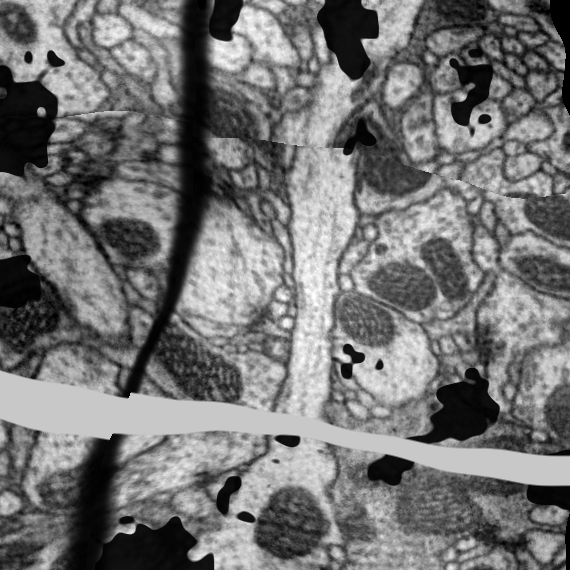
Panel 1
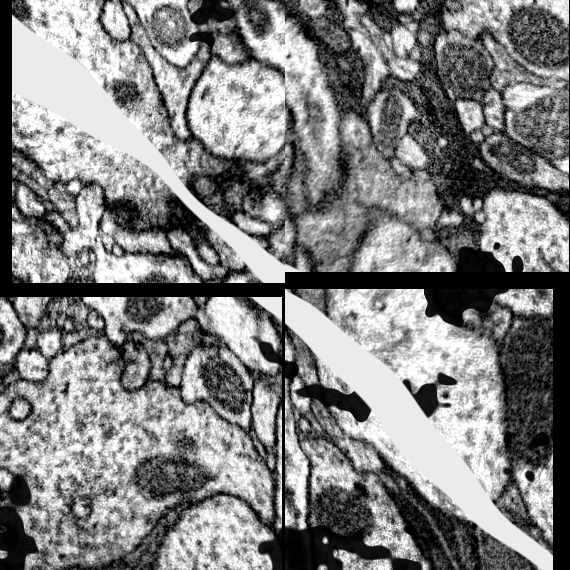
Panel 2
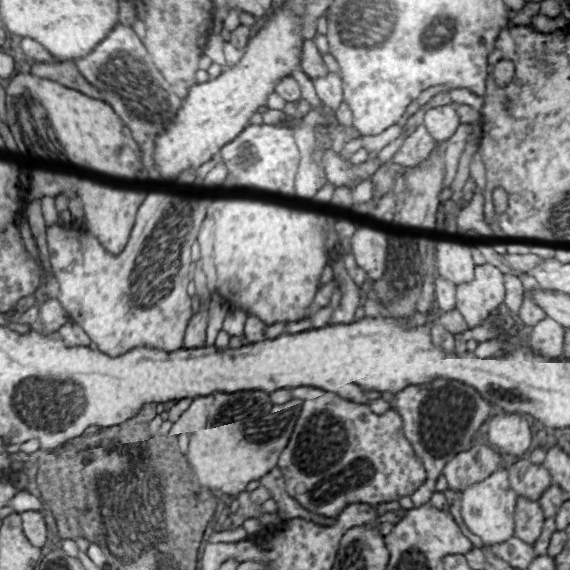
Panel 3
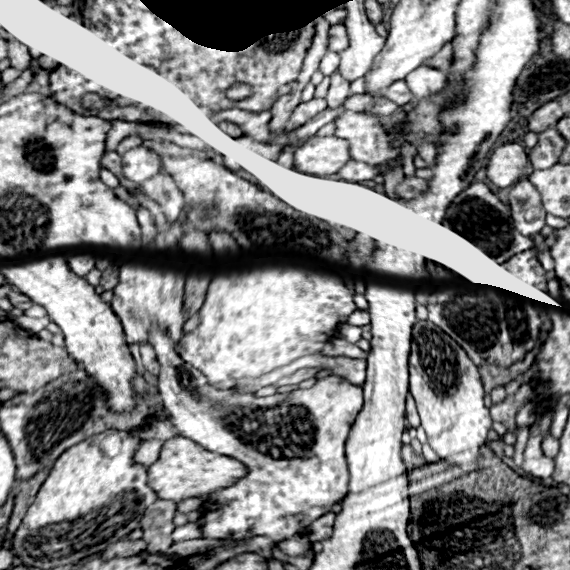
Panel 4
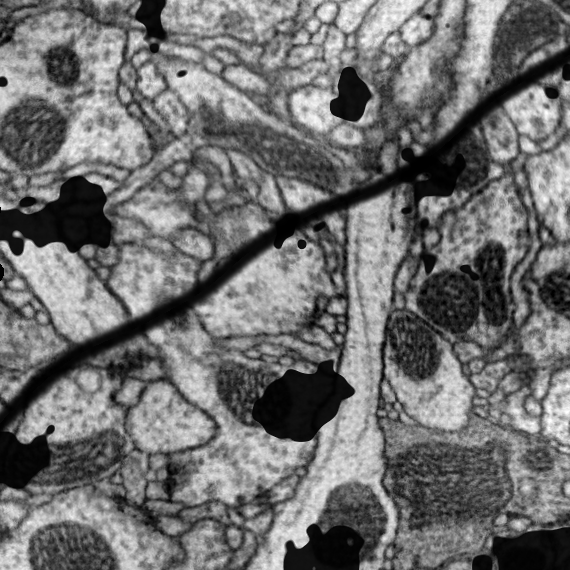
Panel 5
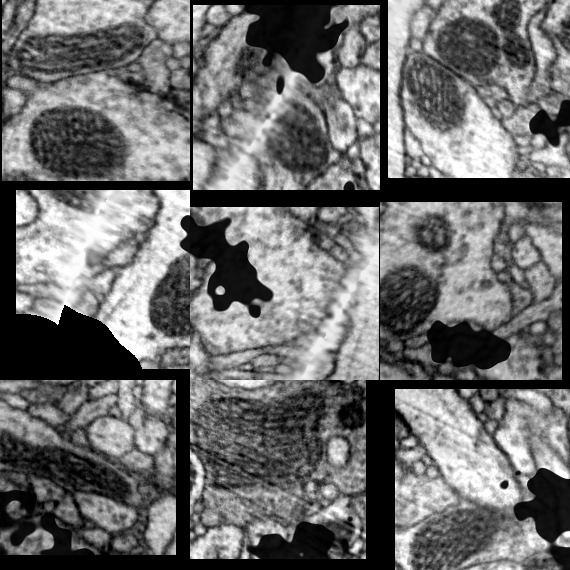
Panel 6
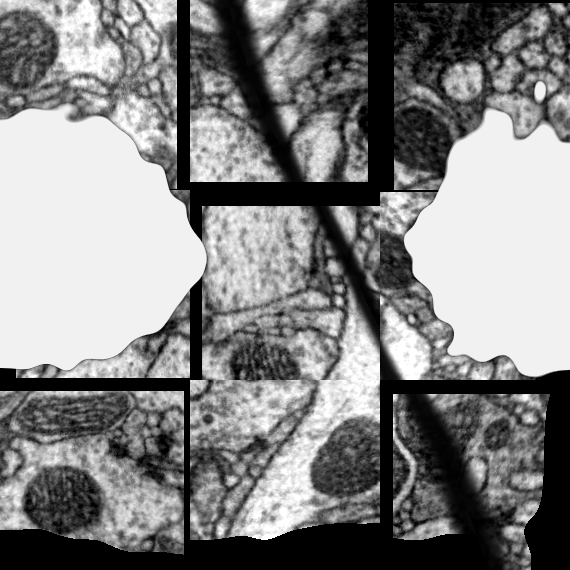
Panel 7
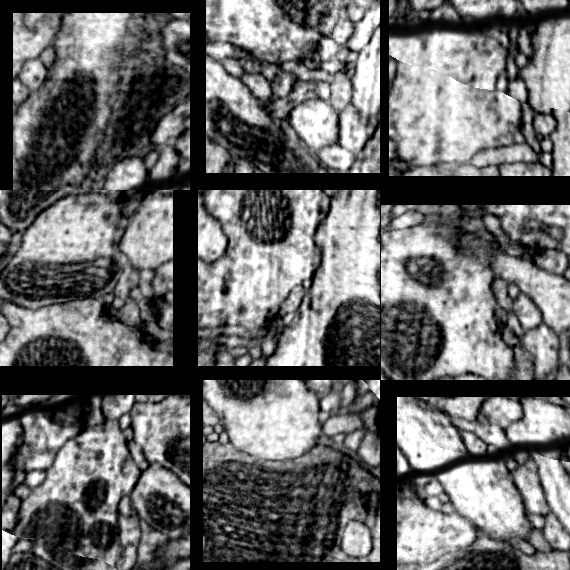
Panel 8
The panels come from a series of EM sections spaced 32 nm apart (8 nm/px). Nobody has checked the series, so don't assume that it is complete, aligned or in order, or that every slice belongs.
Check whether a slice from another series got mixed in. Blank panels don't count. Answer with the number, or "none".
2

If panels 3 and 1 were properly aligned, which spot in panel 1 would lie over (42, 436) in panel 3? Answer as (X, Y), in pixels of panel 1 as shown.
(331, 543)

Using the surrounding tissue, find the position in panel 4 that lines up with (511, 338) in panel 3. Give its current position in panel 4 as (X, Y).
(419, 119)

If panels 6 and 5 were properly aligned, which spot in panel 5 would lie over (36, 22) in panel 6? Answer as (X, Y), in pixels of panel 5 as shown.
(26, 427)

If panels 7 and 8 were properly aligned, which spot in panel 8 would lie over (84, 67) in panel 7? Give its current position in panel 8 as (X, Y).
(473, 366)

